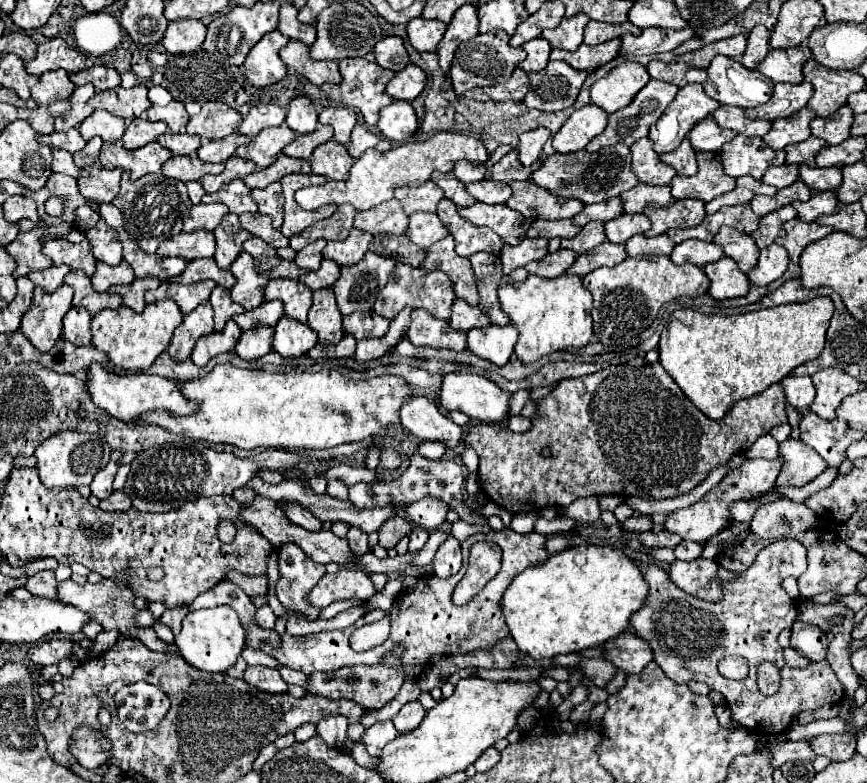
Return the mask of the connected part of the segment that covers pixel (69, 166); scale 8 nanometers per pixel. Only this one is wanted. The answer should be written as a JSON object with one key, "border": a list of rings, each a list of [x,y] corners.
{"border":[[[53,149],[53,173],[63,173],[63,175],[71,175],[75,179],[83,177],[83,169],[79,169],[73,163],[73,155],[63,151],[63,149]]]}

